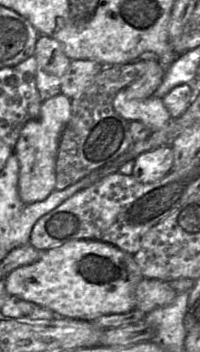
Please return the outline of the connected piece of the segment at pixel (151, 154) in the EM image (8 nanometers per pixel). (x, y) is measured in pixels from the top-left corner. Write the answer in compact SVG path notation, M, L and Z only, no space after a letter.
M160 146L140 154L134 161L132 176L141 183L152 183L172 169L174 153L170 146Z

